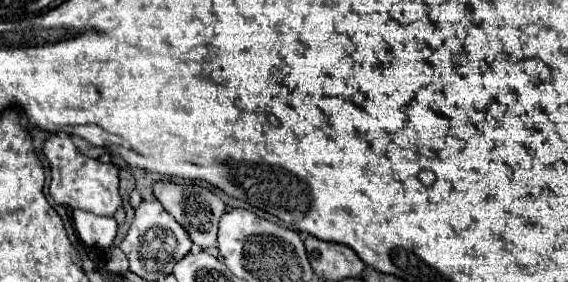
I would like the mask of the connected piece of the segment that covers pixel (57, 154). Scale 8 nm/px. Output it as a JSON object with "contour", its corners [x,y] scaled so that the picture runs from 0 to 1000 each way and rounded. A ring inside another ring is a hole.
{"contour":[[[118,475],[79,489],[76,546],[90,589],[86,674],[100,723],[111,723],[121,738],[143,738],[171,766],[199,766],[217,730],[217,702],[210,688],[210,603],[199,582],[181,582],[174,567],[146,553]]]}

